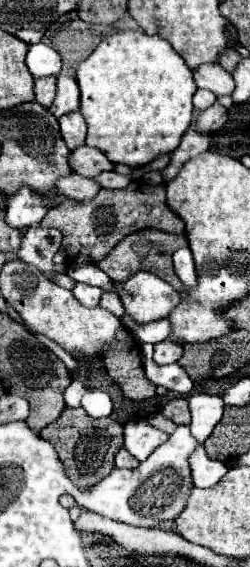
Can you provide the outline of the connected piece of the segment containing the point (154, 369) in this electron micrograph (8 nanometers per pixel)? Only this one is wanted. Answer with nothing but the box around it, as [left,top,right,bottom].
[140,343,192,395]

